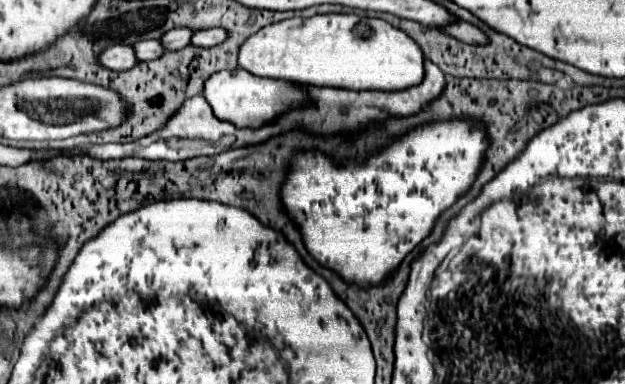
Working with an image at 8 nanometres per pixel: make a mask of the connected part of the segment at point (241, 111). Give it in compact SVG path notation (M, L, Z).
M222 70L212 74L204 82L202 96L210 104L216 118L232 122L234 126L248 128L248 126L262 126L264 122L270 122L284 110L300 104L306 96L290 82L272 82L272 78L256 78L254 74L248 74L246 70Z

